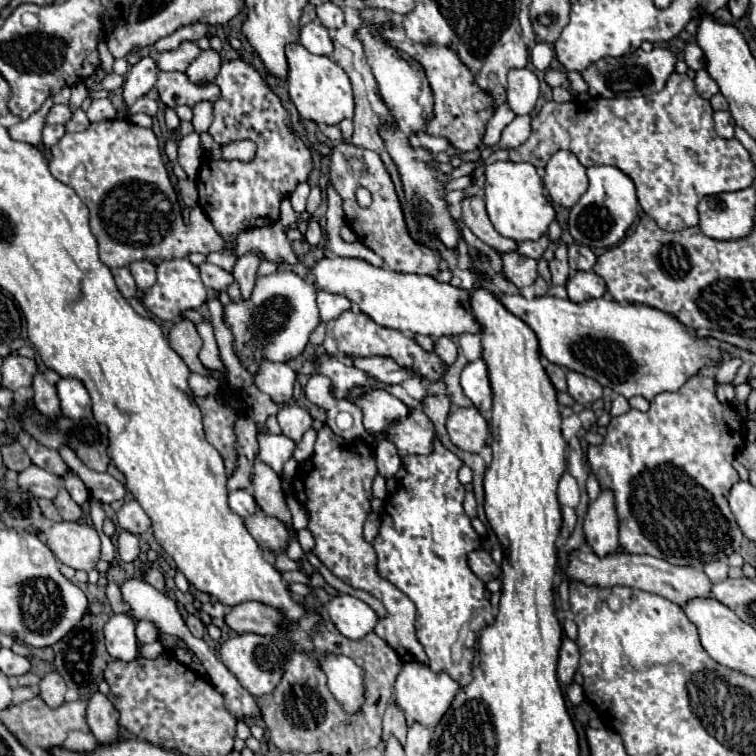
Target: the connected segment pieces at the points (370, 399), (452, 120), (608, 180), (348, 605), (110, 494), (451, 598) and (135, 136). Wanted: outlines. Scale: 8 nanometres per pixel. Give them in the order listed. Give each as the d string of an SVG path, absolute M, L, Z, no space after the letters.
M356 388L352 392L352 402L362 410L364 428L372 436L376 436L376 440L384 438L390 422L402 420L410 412L410 408L402 400L398 400L396 396L388 394L382 388L378 388L378 390Z
M390 42L392 46L396 46L398 50L406 52L410 58L418 60L428 76L428 82L432 86L434 92L434 118L428 120L428 128L426 132L432 136L446 136L450 140L450 144L462 152L470 152L476 150L482 136L484 136L484 128L486 122L492 116L492 98L488 94L484 94L482 90L478 90L474 76L470 74L470 70L458 60L454 50L442 48L442 46L412 46L408 42Z
M592 166L588 168L590 186L586 194L570 208L568 232L578 244L584 244L592 250L606 250L618 244L638 214L638 200L634 182L620 172L616 166Z
M348 594L334 596L328 604L328 614L338 632L350 640L364 638L378 624L376 612L366 602Z
M62 448L60 454L66 458L66 464L82 478L82 482L86 484L90 496L102 500L104 504L110 504L112 500L124 500L126 496L126 486L122 482L118 482L116 478L112 478L110 474L100 474L90 470L88 466L84 466L76 456L72 456L74 452L70 448Z
M434 440L434 450L428 456L404 456L402 458L406 476L400 480L398 490L388 494L384 500L382 524L378 536L372 546L378 554L378 572L382 578L392 582L398 590L402 590L416 606L416 636L424 646L430 668L434 672L450 674L460 686L472 682L472 660L478 632L494 622L492 606L484 596L486 584L470 570L468 554L480 548L480 536L470 524L462 502L464 502L464 486L458 482L458 468L462 460L442 446L440 440Z
M116 118L94 122L84 132L66 134L50 148L44 144L36 148L50 150L52 158L48 166L54 178L76 190L80 200L88 206L90 228L100 246L100 260L108 268L128 266L136 260L160 264L172 258L188 258L194 252L210 254L226 246L216 230L204 238L188 234L178 196L168 178L152 130Z

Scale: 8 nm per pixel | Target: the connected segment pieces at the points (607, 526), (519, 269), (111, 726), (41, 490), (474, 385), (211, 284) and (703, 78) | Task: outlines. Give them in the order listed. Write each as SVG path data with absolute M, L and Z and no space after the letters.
M602 490L600 496L590 502L584 518L584 534L598 556L608 556L618 550L618 516L612 490Z
M518 252L500 254L500 256L504 260L504 274L512 284L516 284L518 288L526 288L534 284L534 280L538 278L536 260L520 256Z
M94 692L88 700L88 726L98 744L110 744L118 736L118 712L112 702L102 694Z
M32 464L26 470L18 472L18 486L20 486L20 490L34 494L36 498L54 500L58 486L60 486L60 478L48 474L46 470Z
M476 360L468 364L462 370L460 384L462 384L464 394L474 402L474 406L480 412L488 412L492 408L492 388L490 388L488 370L486 370L484 360Z
M202 262L202 264L198 266L198 270L200 270L200 276L202 276L204 286L206 286L206 288L212 288L212 290L216 290L216 292L226 290L226 288L234 282L234 278L232 278L228 272L224 272L222 268L216 268L216 266L210 264L210 262Z
M702 68L702 70L698 70L698 72L696 72L694 82L696 82L696 92L698 92L698 96L702 96L702 98L706 98L706 100L720 92L720 90L718 90L716 80L712 80L712 76L708 74L708 70L706 70L706 68Z

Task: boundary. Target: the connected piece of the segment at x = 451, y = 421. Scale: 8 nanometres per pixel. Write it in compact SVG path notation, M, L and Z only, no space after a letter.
M474 406L456 408L454 412L450 412L446 420L446 430L452 444L466 452L480 452L488 436L488 424Z

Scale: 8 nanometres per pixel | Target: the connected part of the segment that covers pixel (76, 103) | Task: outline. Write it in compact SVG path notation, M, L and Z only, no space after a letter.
M80 82L80 84L74 84L74 86L72 86L70 108L72 108L72 110L78 110L78 108L80 108L80 104L82 104L82 100L86 98L86 94L88 94L88 90L86 90L86 84L84 84L84 82Z

